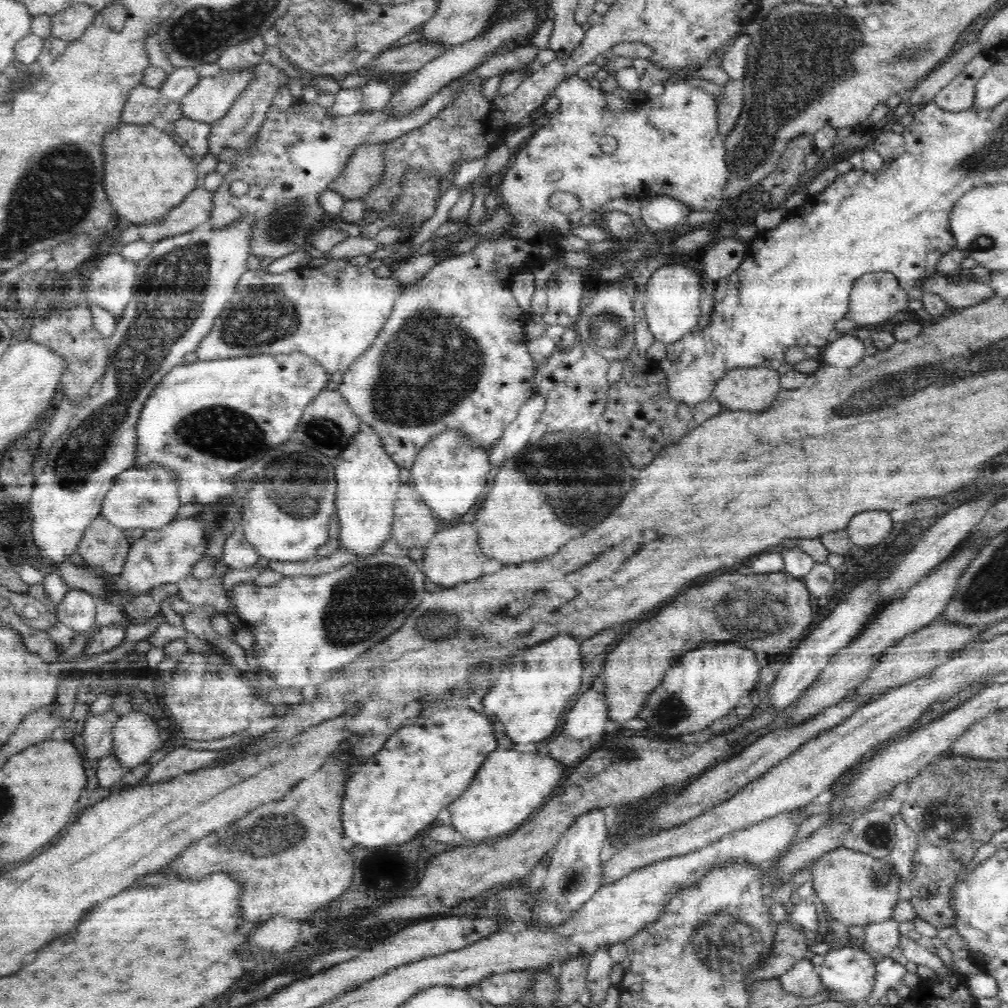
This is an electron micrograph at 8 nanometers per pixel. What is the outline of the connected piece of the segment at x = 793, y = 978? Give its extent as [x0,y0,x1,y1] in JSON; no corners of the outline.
[779,957,821,997]

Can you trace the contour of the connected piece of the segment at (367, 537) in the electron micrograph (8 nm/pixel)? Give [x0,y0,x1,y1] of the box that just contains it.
[333,424,401,557]

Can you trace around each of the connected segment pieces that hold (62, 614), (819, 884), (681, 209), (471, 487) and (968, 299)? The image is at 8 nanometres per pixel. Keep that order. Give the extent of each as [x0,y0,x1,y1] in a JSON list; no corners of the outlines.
[[55,589,99,633],[811,846,901,927],[641,195,689,234],[409,430,490,523],[920,274,996,310]]

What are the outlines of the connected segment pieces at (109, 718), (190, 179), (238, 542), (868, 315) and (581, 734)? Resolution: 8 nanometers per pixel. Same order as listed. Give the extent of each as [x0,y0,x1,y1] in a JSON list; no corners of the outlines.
[[81,709,120,763],[104,123,196,224],[222,529,261,568],[845,274,910,328],[562,678,608,740]]

